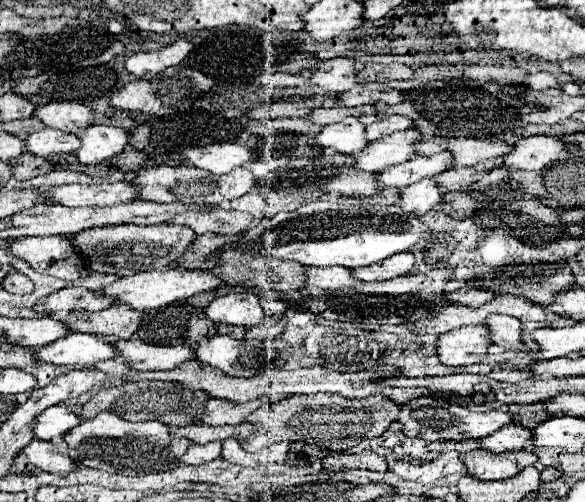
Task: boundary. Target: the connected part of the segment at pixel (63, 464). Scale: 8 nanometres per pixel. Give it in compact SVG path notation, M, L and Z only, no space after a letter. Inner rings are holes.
M33 440L31 444L27 444L21 450L23 456L27 456L27 460L31 464L35 464L37 468L45 470L45 472L55 472L55 474L67 474L69 470L75 468L75 462L69 456L63 456L51 442L43 442L43 440Z

